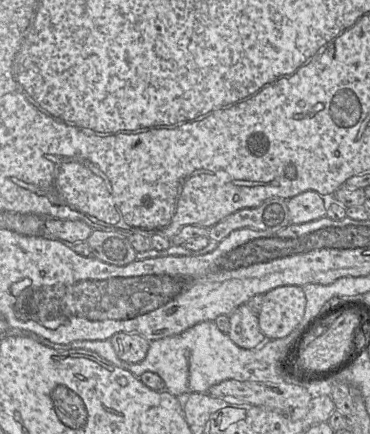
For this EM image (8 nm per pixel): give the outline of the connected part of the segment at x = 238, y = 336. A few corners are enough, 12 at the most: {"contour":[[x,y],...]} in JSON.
{"contour":[[247,304],[229,315],[228,335],[240,348],[266,341]]}

